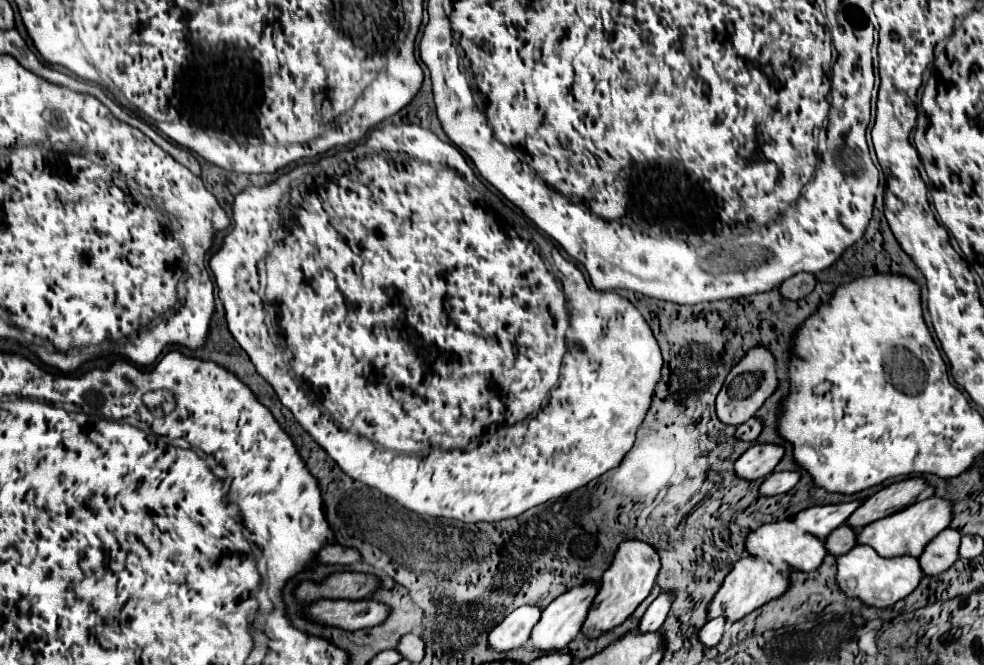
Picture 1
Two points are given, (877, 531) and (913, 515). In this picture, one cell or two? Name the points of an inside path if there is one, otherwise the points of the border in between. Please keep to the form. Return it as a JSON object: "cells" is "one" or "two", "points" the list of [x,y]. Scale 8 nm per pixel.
{"cells":"one","points":[[894,521]]}

